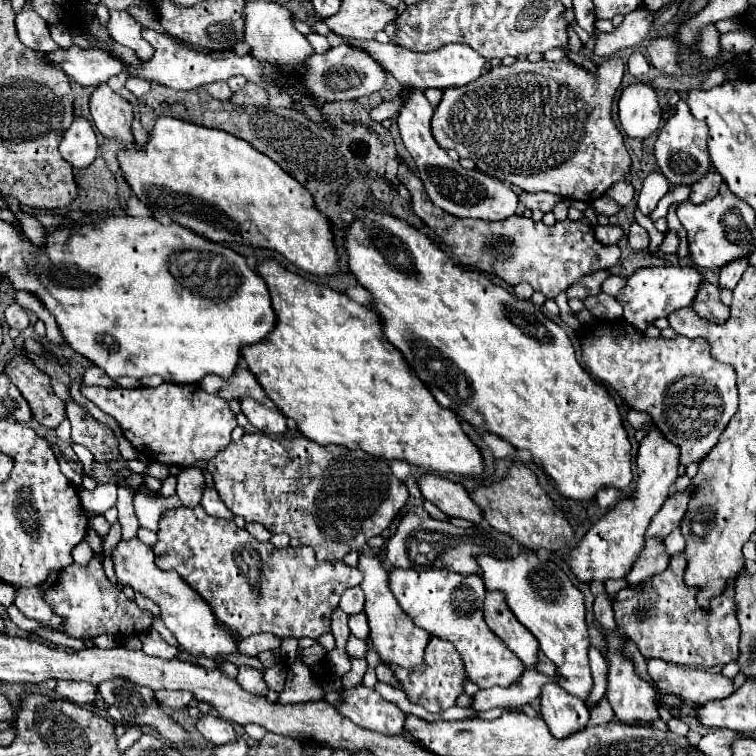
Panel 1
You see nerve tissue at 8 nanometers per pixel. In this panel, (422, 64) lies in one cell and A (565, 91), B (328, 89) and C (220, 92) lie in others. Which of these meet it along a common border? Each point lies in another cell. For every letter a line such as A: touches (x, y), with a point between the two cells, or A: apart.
A: touches (465, 84)
B: touches (372, 56)
C: apart

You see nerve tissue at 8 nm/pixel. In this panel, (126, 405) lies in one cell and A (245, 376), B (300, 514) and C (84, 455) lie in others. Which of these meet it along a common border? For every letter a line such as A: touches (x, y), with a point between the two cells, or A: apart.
A: touches (212, 393)
B: touches (219, 450)
C: apart

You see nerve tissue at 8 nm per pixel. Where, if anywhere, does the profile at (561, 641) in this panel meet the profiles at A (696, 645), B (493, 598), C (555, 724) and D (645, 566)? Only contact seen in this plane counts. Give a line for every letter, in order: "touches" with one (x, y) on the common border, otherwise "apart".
A: apart
B: touches (515, 616)
C: touches (568, 692)
D: apart

